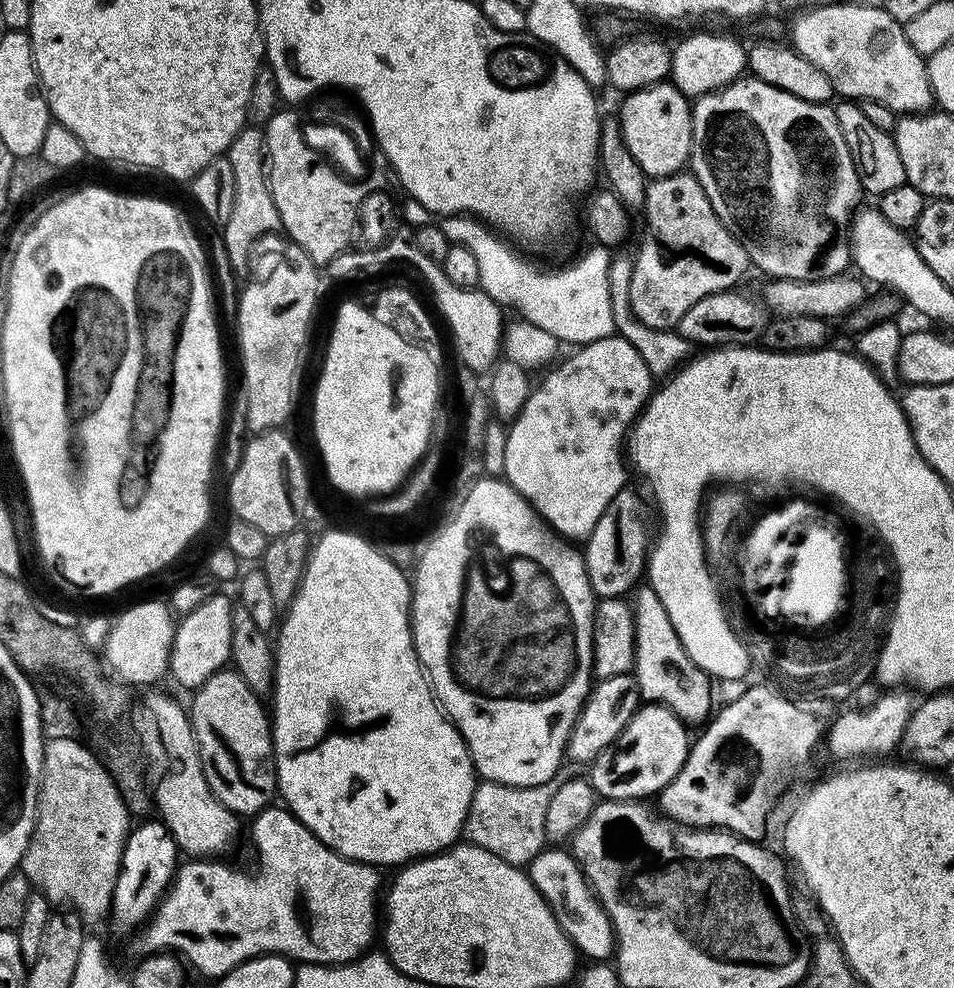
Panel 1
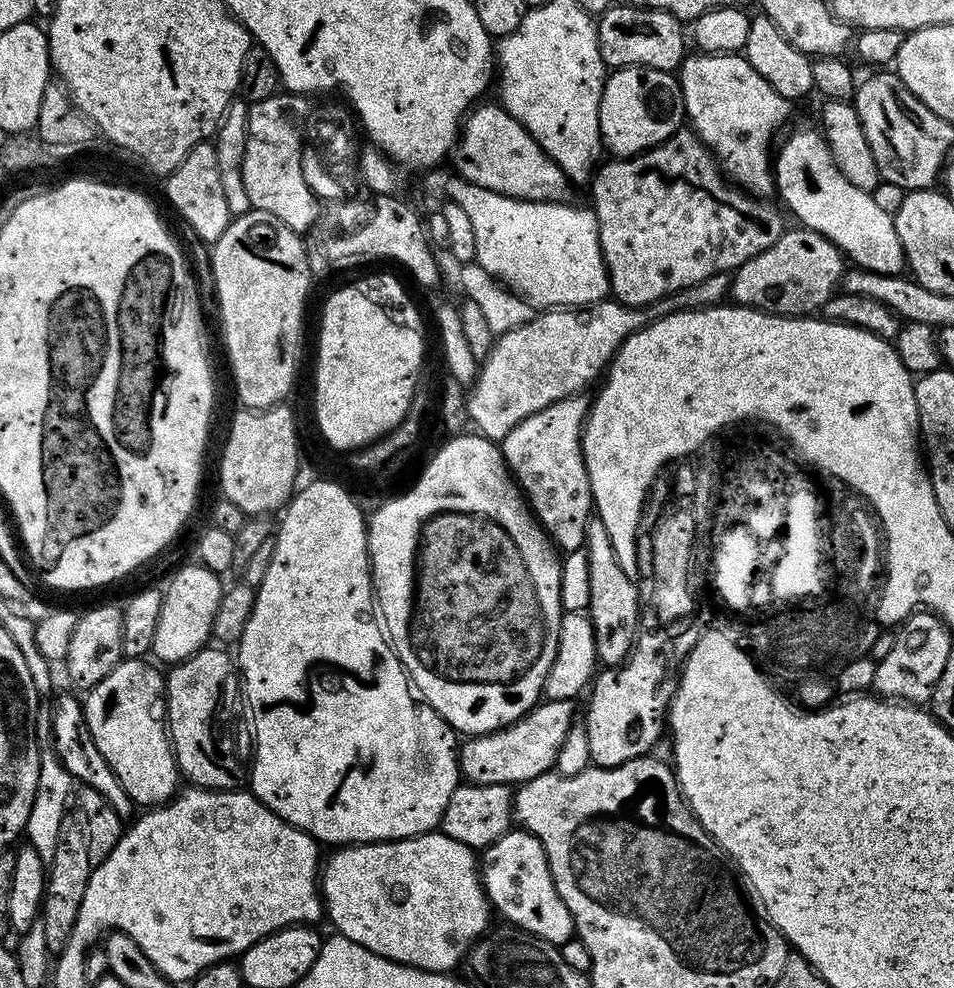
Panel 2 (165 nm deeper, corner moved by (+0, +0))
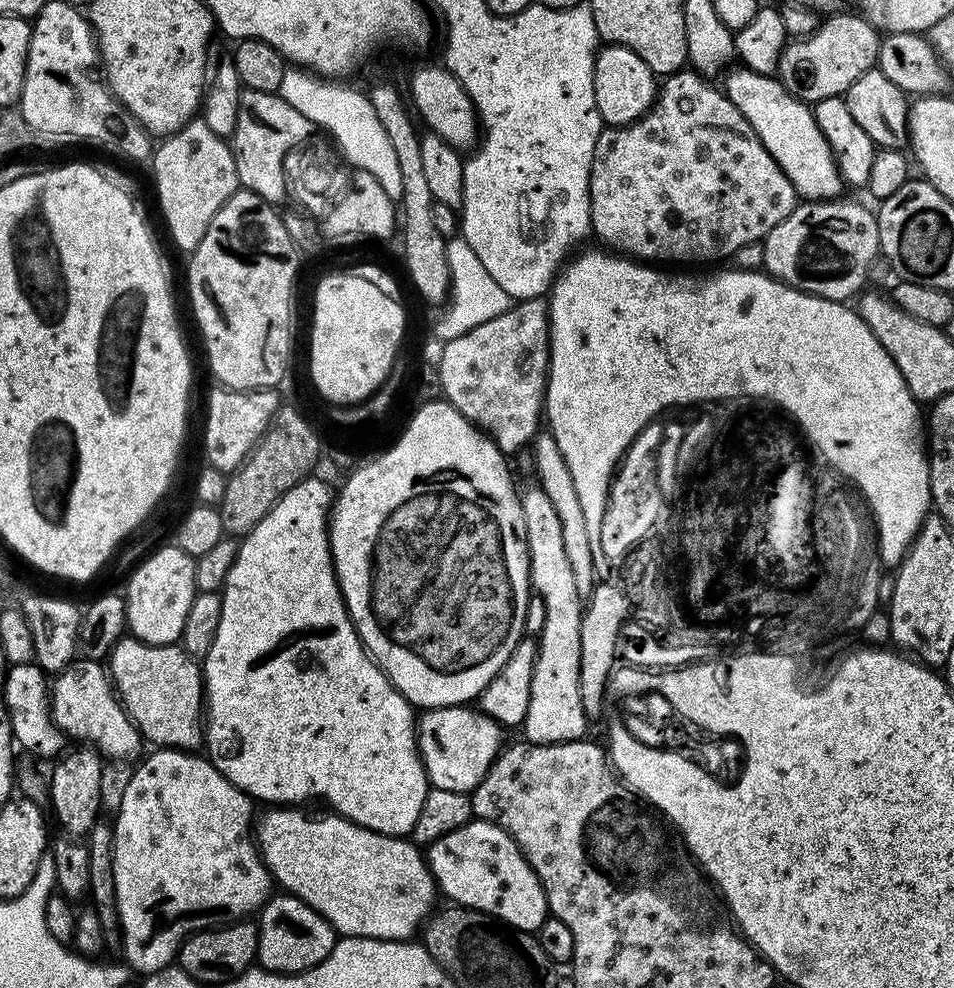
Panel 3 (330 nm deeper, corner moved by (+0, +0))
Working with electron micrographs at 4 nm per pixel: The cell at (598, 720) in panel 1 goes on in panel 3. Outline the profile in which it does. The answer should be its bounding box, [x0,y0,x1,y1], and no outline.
[416,706,505,794]

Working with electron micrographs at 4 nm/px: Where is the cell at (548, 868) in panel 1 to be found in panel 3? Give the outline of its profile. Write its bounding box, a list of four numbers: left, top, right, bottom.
[426,818,550,934]

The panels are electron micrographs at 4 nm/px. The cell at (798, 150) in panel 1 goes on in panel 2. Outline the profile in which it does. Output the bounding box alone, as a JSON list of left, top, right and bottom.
[678,52,793,194]

